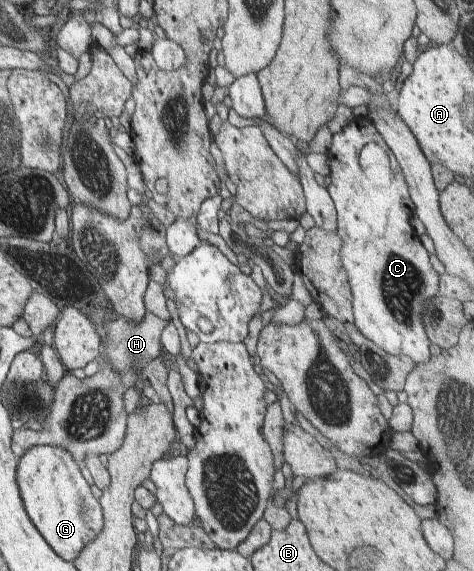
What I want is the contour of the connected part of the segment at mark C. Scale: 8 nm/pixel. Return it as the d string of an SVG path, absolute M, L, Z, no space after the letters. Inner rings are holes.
M368 116L355 117L341 131L334 133L327 155L331 169L328 192L333 198L337 211L338 233L343 241L341 259L353 293L355 327L388 354L407 356L417 365L428 363L433 356L429 352L430 341L423 331L421 315L425 303L438 293L440 274L431 267L429 254L421 244L420 236L409 224L409 218L414 214L414 206L401 166ZM369 142L377 143L389 155L393 185L387 187L385 193L377 193L377 189L369 185L369 177L365 176L360 165L361 149Z

